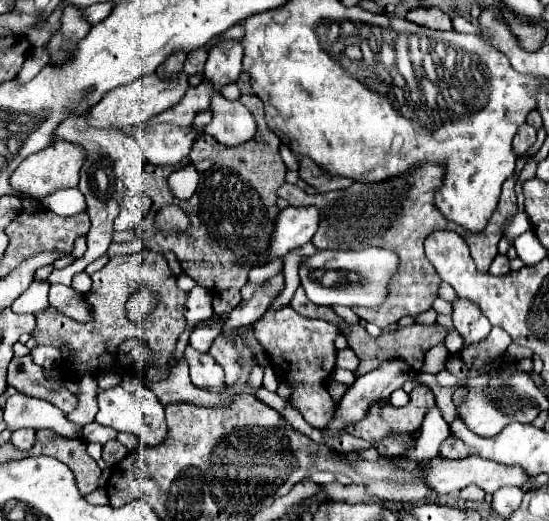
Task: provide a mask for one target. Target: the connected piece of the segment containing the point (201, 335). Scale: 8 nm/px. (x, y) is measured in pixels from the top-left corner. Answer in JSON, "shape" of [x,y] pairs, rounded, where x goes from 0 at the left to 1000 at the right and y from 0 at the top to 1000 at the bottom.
{"shape":[[[392,603],[381,622],[355,630],[344,649],[344,660],[359,672],[381,672],[388,653],[399,645],[399,630],[406,630],[406,614],[413,614],[413,603],[399,603],[399,607]]]}

